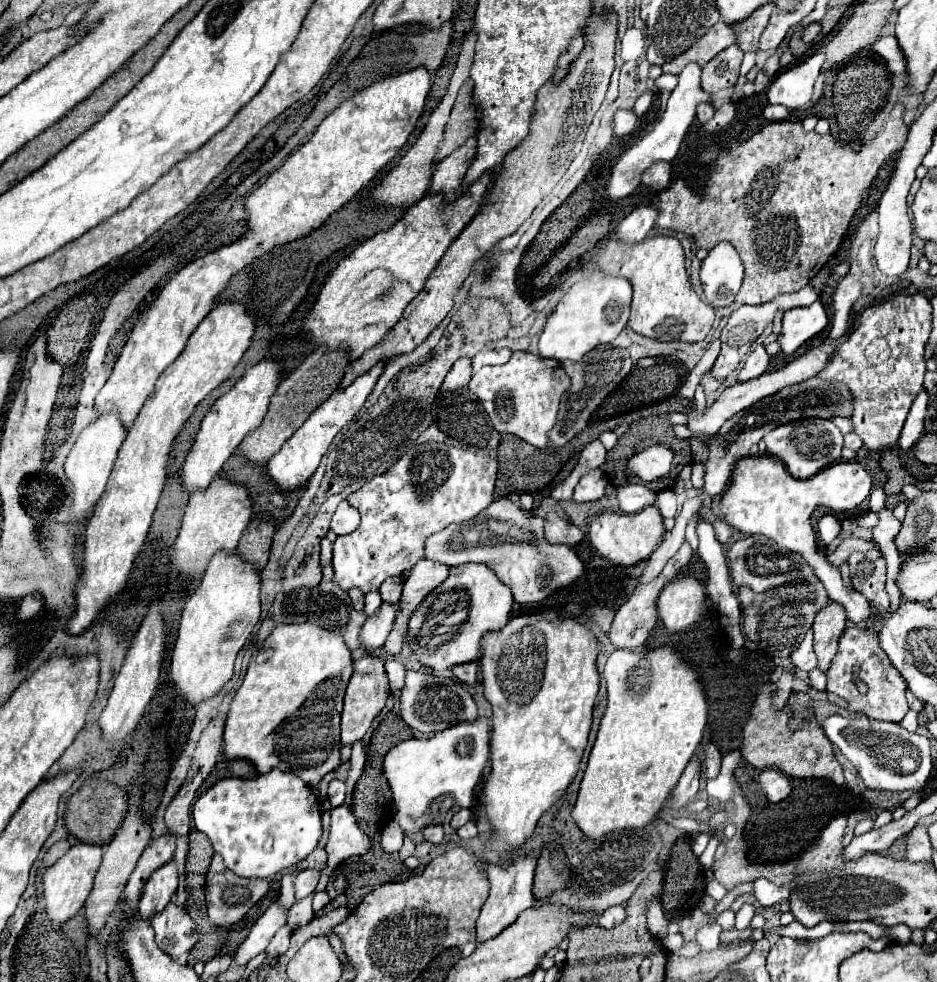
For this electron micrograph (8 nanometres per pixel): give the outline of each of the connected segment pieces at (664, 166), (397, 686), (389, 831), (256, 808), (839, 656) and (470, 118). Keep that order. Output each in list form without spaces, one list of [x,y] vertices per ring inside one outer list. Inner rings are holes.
[[[658,161],[658,163],[650,165],[650,169],[646,169],[646,173],[642,173],[642,183],[656,191],[666,189],[668,181],[670,181],[670,163],[666,163],[666,161]]]
[[[388,659],[388,661],[384,661],[384,665],[386,665],[388,679],[390,679],[390,691],[392,691],[392,697],[398,701],[398,699],[400,699],[400,691],[402,691],[402,683],[404,683],[406,667],[404,667],[402,661],[396,661],[396,659]]]
[[[394,821],[384,823],[380,837],[382,837],[382,839],[380,839],[380,847],[382,847],[382,851],[384,851],[386,855],[392,855],[392,853],[398,853],[398,851],[400,851],[404,835],[402,835],[400,827],[398,827]]]
[[[278,769],[258,775],[254,779],[222,779],[210,791],[206,791],[194,803],[194,825],[206,833],[214,845],[214,851],[222,855],[226,869],[246,879],[270,879],[278,871],[284,871],[302,859],[306,859],[322,839],[320,803],[314,789],[302,783],[296,775],[282,773]]]
[[[850,627],[842,633],[838,643],[838,653],[832,659],[832,665],[828,669],[828,691],[836,693],[848,703],[850,713],[864,713],[872,719],[884,719],[884,721],[896,721],[900,723],[904,715],[908,713],[908,701],[906,701],[906,681],[902,675],[898,675],[898,669],[890,663],[886,653],[878,645],[878,633],[874,629],[858,629]],[[854,667],[858,667],[858,679],[868,685],[868,693],[860,693],[854,681]]]
[[[468,79],[462,85],[462,89],[458,91],[458,99],[454,103],[454,111],[450,113],[450,119],[448,119],[448,125],[446,125],[446,131],[444,131],[444,139],[438,145],[434,163],[448,157],[468,137],[472,137],[476,127],[478,127],[478,119],[476,119],[476,109],[472,105],[472,81]]]

